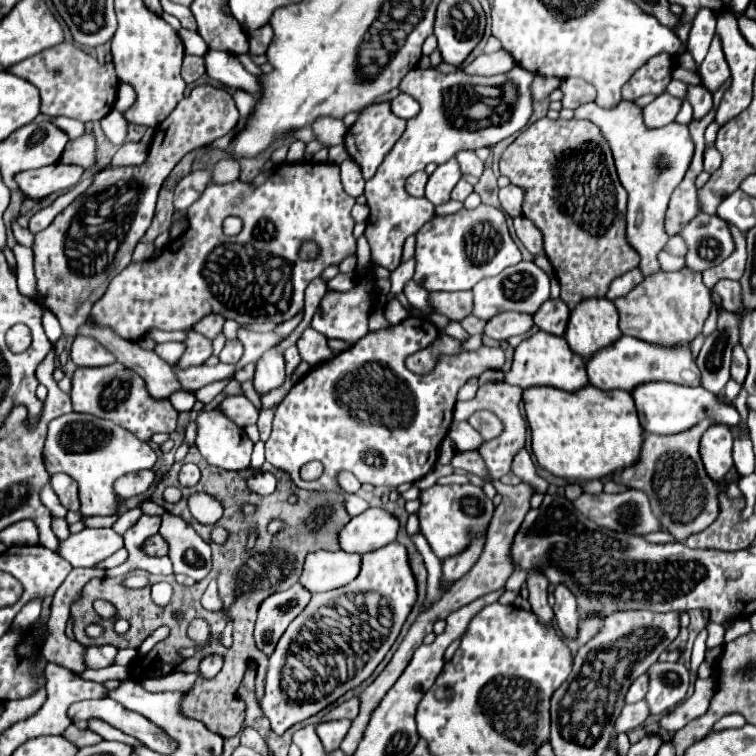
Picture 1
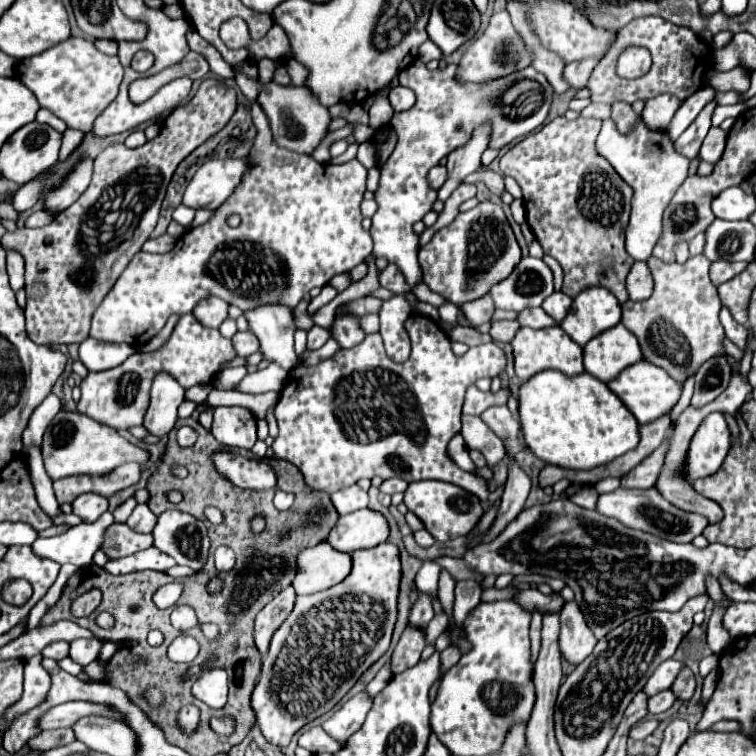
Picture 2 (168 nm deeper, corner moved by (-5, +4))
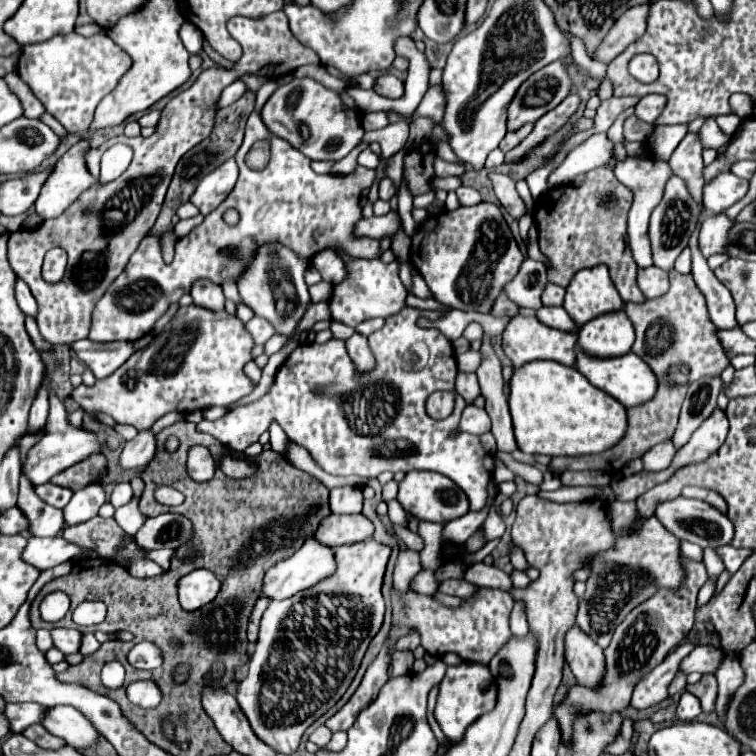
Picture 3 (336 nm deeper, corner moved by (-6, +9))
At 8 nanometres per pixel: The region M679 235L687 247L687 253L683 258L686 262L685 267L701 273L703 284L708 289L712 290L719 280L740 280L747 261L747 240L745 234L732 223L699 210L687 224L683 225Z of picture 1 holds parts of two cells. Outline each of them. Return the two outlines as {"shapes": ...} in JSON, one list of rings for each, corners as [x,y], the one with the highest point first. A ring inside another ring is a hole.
{"shapes":[[[[701,210],[683,225],[679,235],[687,247],[685,267],[696,273],[720,264],[735,250],[727,221]]],[[[727,222],[727,225],[733,237],[733,242],[735,242],[735,250],[723,262],[701,273],[703,284],[711,290],[719,280],[730,279],[739,281],[742,273],[744,273],[747,261],[747,240],[745,234],[732,223]]]]}

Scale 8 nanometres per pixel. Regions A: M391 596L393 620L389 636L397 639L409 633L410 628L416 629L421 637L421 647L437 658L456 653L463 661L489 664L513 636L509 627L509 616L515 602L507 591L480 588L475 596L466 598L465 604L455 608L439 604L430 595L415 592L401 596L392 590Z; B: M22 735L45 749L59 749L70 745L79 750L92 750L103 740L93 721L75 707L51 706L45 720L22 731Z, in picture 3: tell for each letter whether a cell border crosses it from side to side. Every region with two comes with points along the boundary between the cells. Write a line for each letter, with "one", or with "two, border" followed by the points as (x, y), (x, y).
A: one
B: two, border (41, 723), (47, 730), (60, 736), (67, 744)

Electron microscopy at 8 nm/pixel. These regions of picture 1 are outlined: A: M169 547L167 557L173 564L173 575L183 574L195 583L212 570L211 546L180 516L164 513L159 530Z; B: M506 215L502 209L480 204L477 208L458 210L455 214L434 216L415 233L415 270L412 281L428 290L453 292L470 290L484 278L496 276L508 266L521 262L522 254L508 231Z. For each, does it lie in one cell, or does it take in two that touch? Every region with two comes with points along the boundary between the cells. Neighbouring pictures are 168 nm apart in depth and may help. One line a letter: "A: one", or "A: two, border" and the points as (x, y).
A: one
B: one

